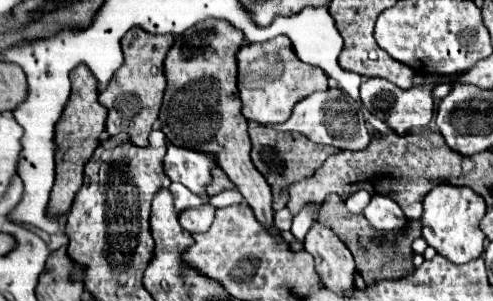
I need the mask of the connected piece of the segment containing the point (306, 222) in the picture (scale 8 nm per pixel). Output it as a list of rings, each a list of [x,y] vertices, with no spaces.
[[[307,203],[307,205],[295,215],[293,225],[291,225],[291,233],[293,233],[299,241],[305,239],[307,231],[309,231],[311,225],[315,223],[315,219],[319,217],[319,209],[321,209],[321,207],[317,207],[315,203]]]

